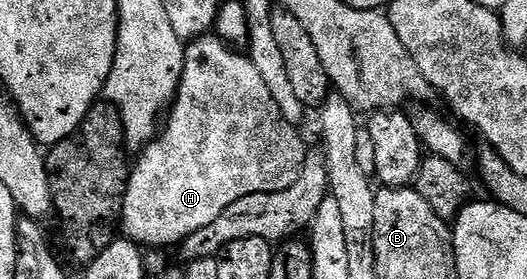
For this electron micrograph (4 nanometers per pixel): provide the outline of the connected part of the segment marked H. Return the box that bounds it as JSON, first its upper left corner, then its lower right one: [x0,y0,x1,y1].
[119,36,307,247]

